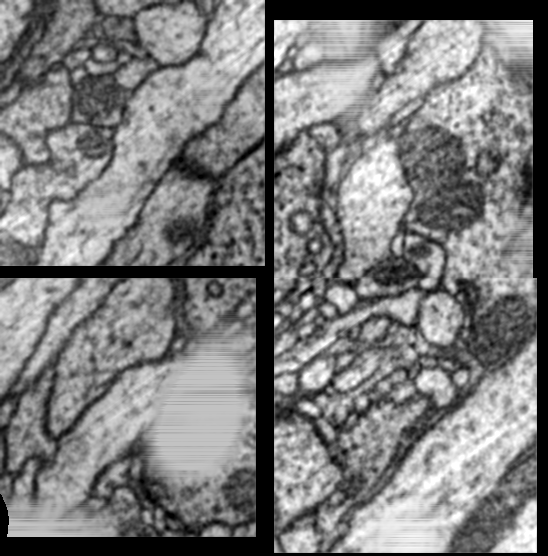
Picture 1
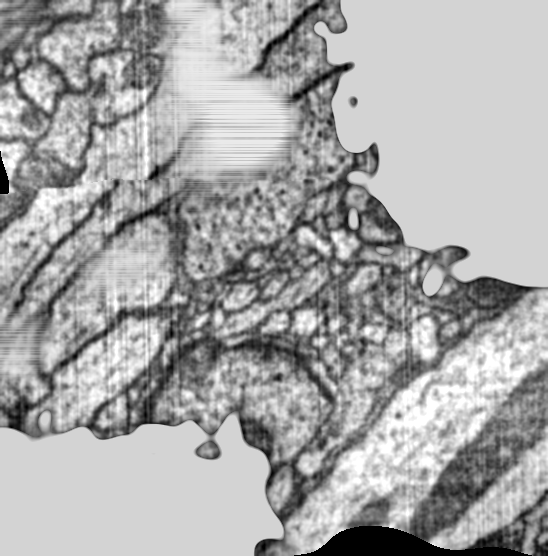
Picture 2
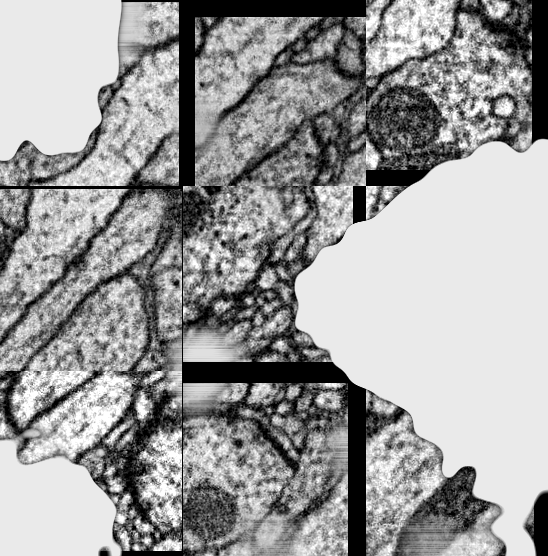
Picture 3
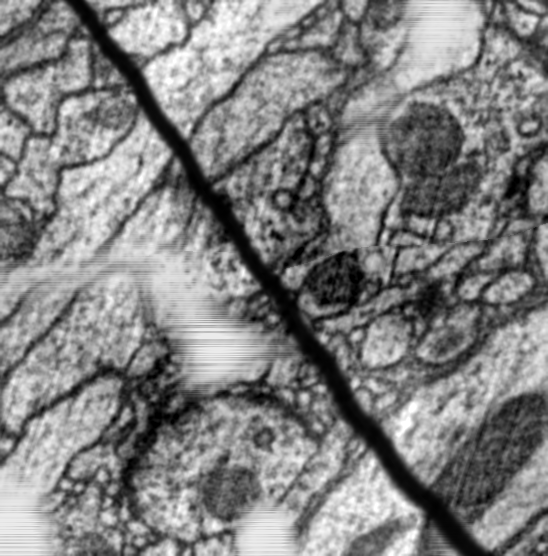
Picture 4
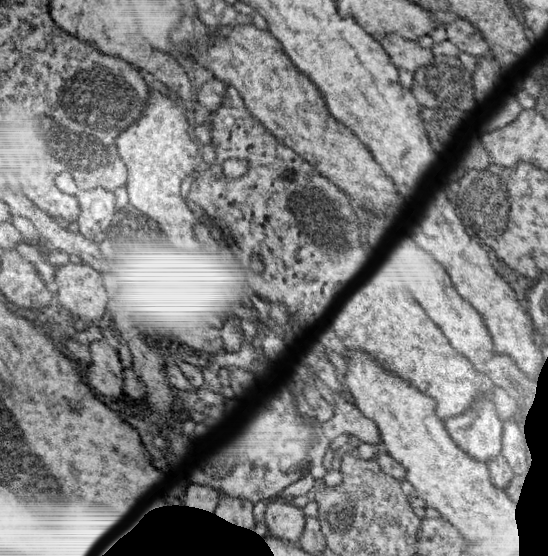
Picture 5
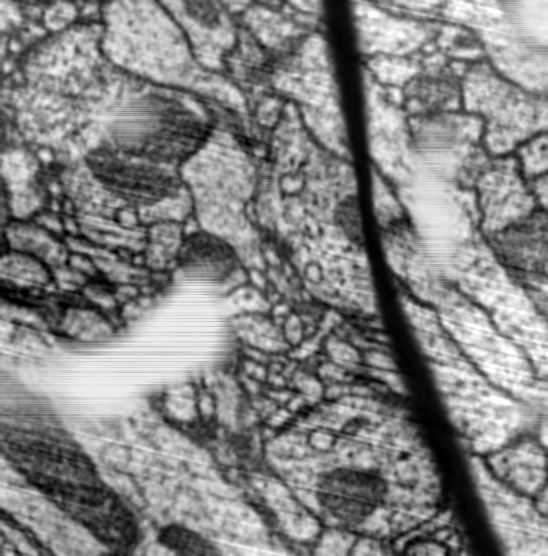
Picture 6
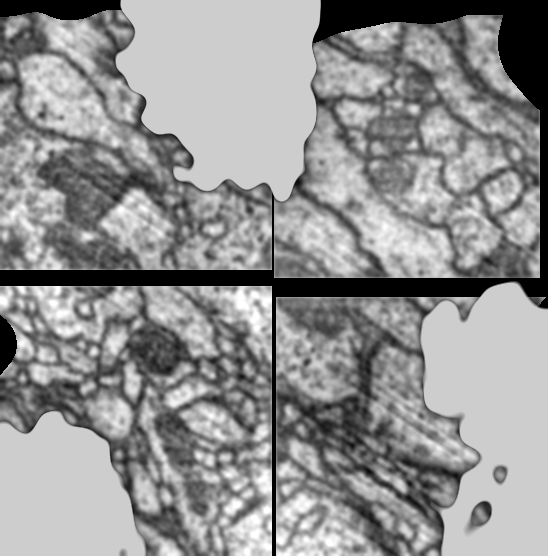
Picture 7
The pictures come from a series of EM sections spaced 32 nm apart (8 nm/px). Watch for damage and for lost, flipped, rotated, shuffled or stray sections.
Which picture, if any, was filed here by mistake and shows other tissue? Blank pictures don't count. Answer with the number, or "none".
none

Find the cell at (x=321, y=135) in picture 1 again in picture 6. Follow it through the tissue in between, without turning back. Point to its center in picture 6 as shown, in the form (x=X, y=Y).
(x=270, y=109)

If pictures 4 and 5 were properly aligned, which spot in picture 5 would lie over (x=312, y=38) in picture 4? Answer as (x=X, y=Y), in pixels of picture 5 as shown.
(x=223, y=13)

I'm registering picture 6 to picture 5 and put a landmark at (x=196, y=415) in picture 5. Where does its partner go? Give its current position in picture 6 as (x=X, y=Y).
(x=263, y=416)

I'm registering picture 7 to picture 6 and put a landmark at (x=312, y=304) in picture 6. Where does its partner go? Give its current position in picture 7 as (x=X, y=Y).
(x=267, y=387)

